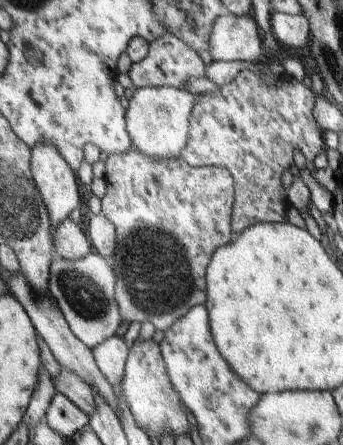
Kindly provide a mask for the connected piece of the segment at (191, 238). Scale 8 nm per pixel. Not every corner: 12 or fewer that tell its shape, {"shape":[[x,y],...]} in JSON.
{"shape":[[107,157],[121,315],[206,304],[235,237],[224,166]]}

